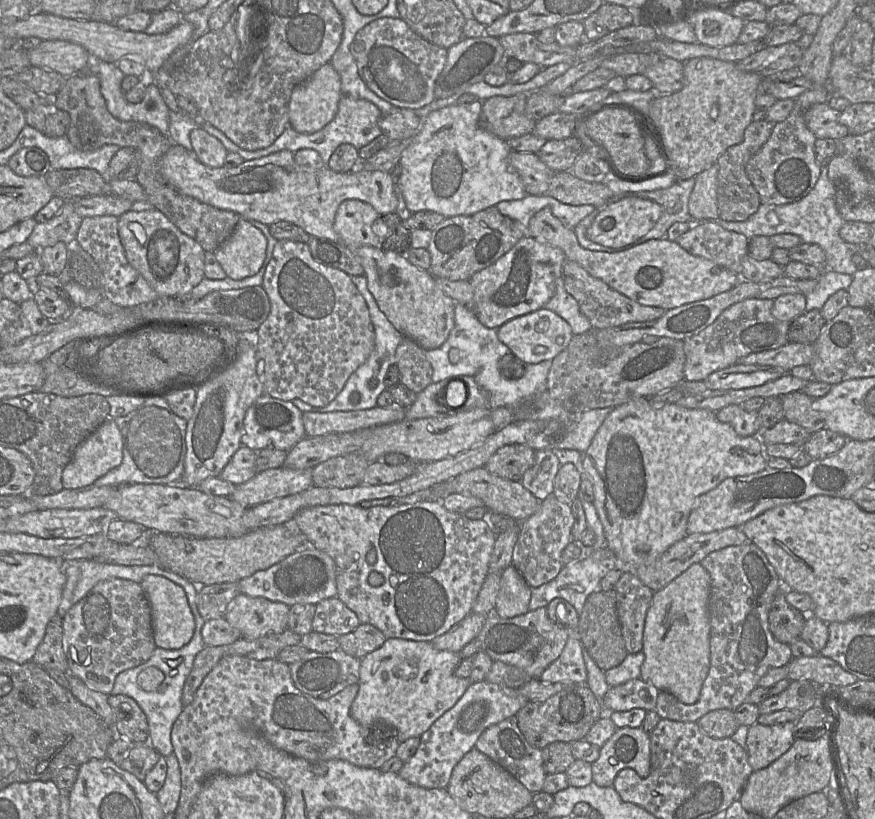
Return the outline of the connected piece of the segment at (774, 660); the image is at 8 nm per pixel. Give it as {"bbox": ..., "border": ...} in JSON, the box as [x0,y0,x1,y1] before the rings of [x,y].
{"bbox":[655,541,793,722],"border":[[[747,541],[738,546],[728,546],[711,552],[700,563],[711,578],[709,597],[710,619],[710,668],[703,682],[700,697],[694,704],[685,704],[673,694],[660,691],[655,711],[662,719],[679,722],[697,722],[710,711],[718,709],[735,709],[746,701],[750,692],[758,686],[758,682],[771,668],[787,665],[793,658],[789,644],[775,639],[769,628],[769,611],[778,591],[781,591],[781,580],[769,563],[763,551]]]}

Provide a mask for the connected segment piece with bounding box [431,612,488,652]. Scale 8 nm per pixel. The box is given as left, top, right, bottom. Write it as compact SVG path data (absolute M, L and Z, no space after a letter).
M471 612L446 633L434 638L431 643L439 650L460 652L479 635L487 616Z

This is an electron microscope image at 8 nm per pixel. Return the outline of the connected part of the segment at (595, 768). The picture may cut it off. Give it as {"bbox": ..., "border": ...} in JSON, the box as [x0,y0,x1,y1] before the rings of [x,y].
{"bbox":[591,727,650,787],"border":[[[641,727],[617,728],[615,733],[600,748],[599,758],[591,764],[593,782],[600,787],[613,786],[617,774],[625,768],[631,768],[641,778],[650,774],[650,738]]]}

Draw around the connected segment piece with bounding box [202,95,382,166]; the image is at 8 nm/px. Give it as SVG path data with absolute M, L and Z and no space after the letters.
M342 95L338 102L336 115L320 130L314 133L300 133L294 130L291 126L288 126L270 146L258 150L247 150L239 147L223 132L210 123L202 122L202 128L210 135L220 140L229 152L238 153L244 160L261 158L281 150L289 150L294 154L300 149L313 149L320 154L324 166L328 166L331 155L339 145L351 144L359 150L374 140L377 136L380 136L382 131L378 126L378 120L381 114L382 112L380 109L368 100L356 99L347 95Z

